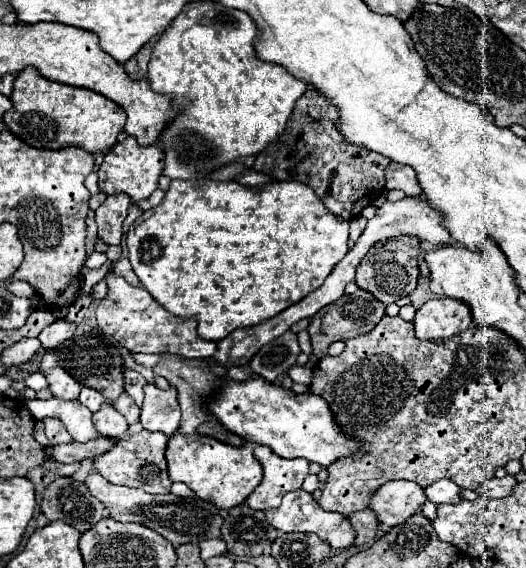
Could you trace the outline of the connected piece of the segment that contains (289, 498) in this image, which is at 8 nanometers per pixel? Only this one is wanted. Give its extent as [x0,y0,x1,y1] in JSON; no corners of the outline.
[265,488,355,548]

